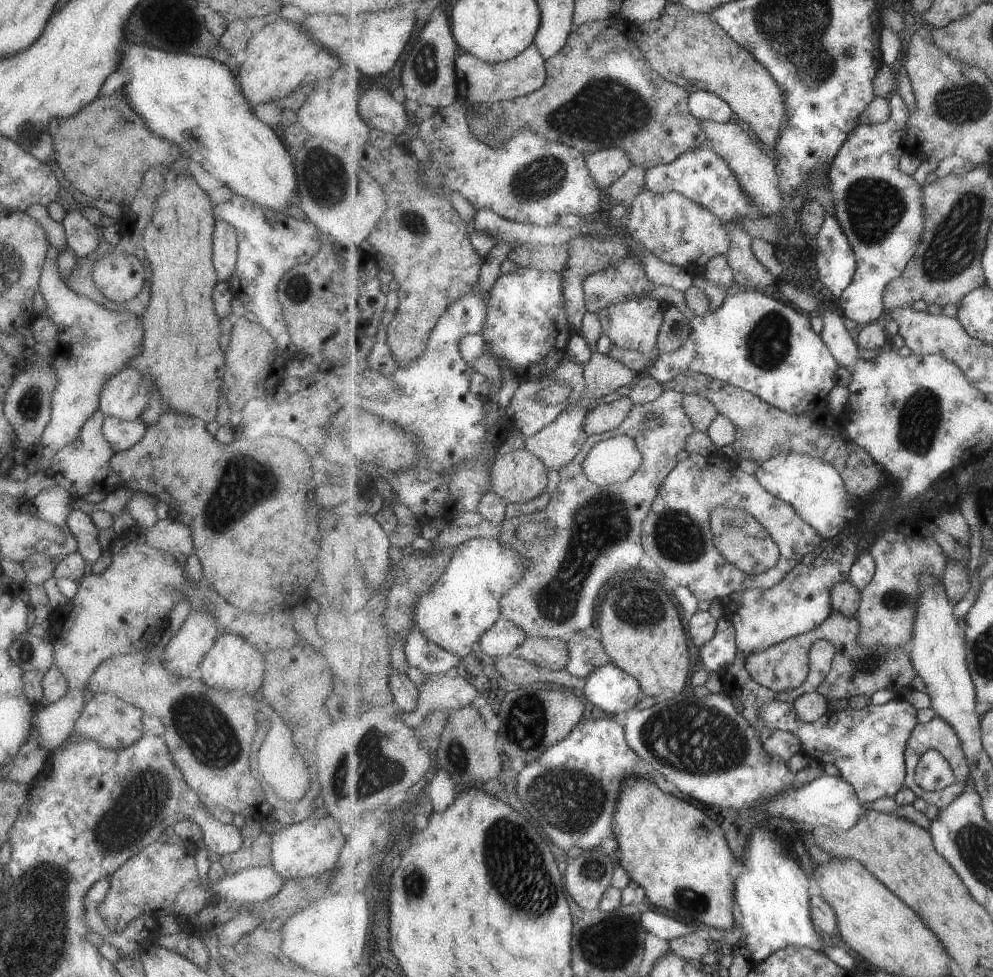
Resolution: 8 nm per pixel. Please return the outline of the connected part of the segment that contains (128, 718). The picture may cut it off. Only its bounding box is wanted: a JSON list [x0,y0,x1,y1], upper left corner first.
[69,694,144,750]

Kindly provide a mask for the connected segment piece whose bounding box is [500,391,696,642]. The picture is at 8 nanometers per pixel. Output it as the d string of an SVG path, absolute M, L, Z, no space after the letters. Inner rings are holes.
M665 391L663 396L653 402L635 404L623 424L618 425L617 428L601 434L588 435L587 442L585 442L585 446L581 447L579 454L567 466L561 468L559 486L551 494L549 506L541 512L502 521L501 540L505 540L505 544L509 548L517 550L523 558L531 560L531 566L527 568L527 572L523 574L519 584L516 584L515 588L503 597L501 601L502 617L522 627L529 637L545 636L557 638L563 642L568 642L573 634L583 632L589 626L596 626L595 610L600 607L601 594L606 592L613 583L621 580L623 576L640 571L639 564L646 553L643 544L643 522L648 518L653 502L665 484L667 476L680 462L677 454L681 450L686 450L687 438L695 431L694 422L687 416L684 407L684 394L677 391ZM649 416L657 416L661 420L661 424L657 428L645 428L645 422L649 420ZM617 435L627 435L637 441L639 450L642 452L642 462L636 472L623 484L604 488L587 478L583 465L595 445ZM543 520L551 520L555 524L555 528L557 528L555 534L558 534L560 538L559 543L550 544L550 540L545 540L541 544L529 546L517 536L519 526L523 526L527 522L543 522Z

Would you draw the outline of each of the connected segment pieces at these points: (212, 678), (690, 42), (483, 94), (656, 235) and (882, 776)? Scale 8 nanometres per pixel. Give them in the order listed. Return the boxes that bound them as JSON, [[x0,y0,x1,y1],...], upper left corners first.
[[199,632,264,694],[632,2,787,147],[456,43,547,104],[624,188,731,270],[759,697,919,806]]

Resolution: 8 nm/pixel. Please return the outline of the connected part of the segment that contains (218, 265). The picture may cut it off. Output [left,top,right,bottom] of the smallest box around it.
[211,220,237,282]

